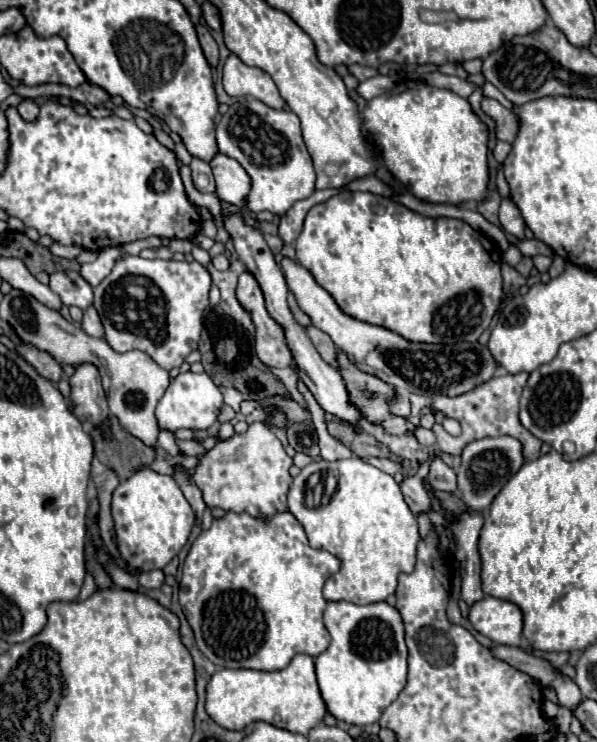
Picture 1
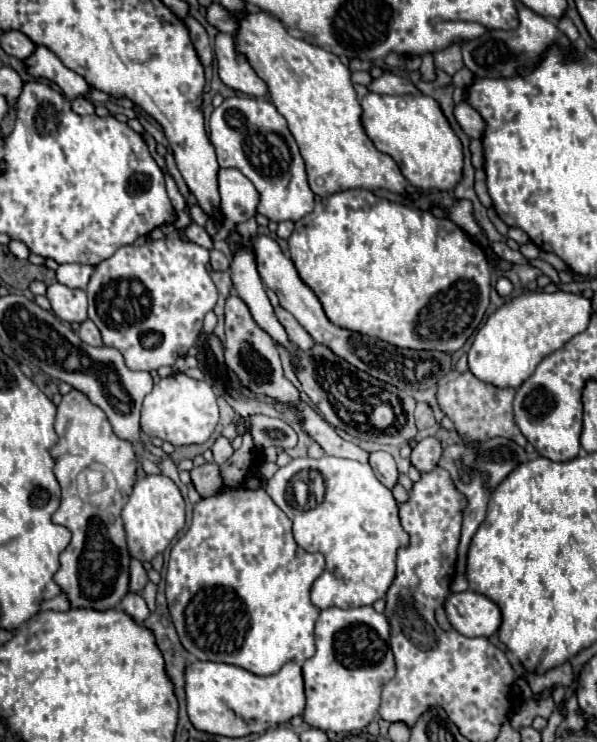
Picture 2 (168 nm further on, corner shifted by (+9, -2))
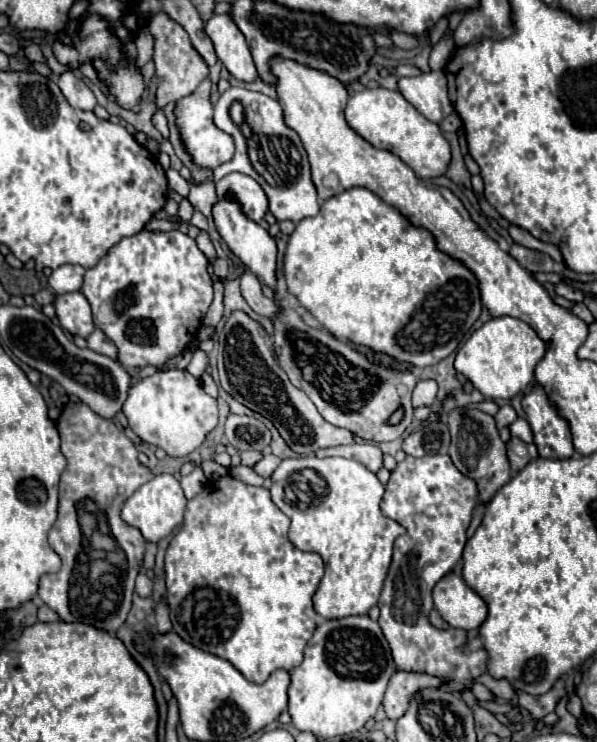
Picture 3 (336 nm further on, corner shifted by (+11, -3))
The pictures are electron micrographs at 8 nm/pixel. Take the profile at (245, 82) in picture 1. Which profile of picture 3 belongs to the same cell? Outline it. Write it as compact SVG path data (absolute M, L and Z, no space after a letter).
M213 14L205 22L205 32L215 44L215 52L219 60L225 64L225 68L243 82L257 80L257 70L249 52L249 46L245 42L245 36L233 22L231 14Z

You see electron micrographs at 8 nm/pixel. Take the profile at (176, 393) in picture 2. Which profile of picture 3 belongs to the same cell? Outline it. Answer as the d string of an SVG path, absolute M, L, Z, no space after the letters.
M159 370L153 376L147 376L139 382L133 382L129 392L127 392L127 400L123 404L123 414L127 416L129 428L147 444L155 444L159 448L163 448L169 456L187 456L191 454L195 448L199 448L205 440L205 436L217 426L217 400L211 398L203 388L199 378L191 376L187 370Z

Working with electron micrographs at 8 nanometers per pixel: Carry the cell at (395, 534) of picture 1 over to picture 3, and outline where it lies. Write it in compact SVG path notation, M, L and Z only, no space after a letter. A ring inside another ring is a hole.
M297 456L283 460L273 472L271 482L273 502L291 518L291 544L303 552L319 554L325 562L325 576L313 598L317 614L327 620L367 614L367 610L379 600L391 564L393 542L397 536L405 534L403 526L381 514L379 502L385 492L383 484L363 464L357 464L357 460L317 456ZM303 468L313 468L329 486L327 496L313 504L311 510L299 510L285 500L287 478Z

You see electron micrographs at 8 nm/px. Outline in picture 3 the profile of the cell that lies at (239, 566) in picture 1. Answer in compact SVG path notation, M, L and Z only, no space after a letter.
M227 474L207 482L205 490L189 500L183 526L165 554L173 630L185 642L229 660L253 684L263 684L273 670L291 670L301 664L303 648L315 632L313 594L323 578L323 560L297 550L287 538L287 528L289 518L273 504L267 488L249 486Z

